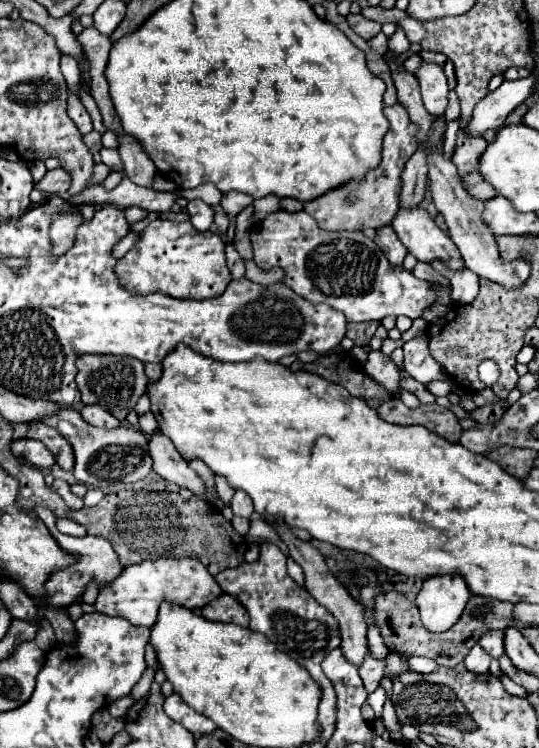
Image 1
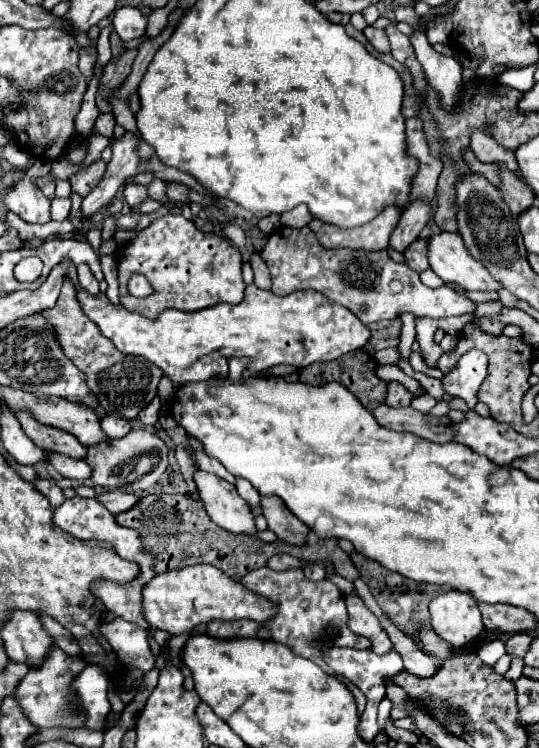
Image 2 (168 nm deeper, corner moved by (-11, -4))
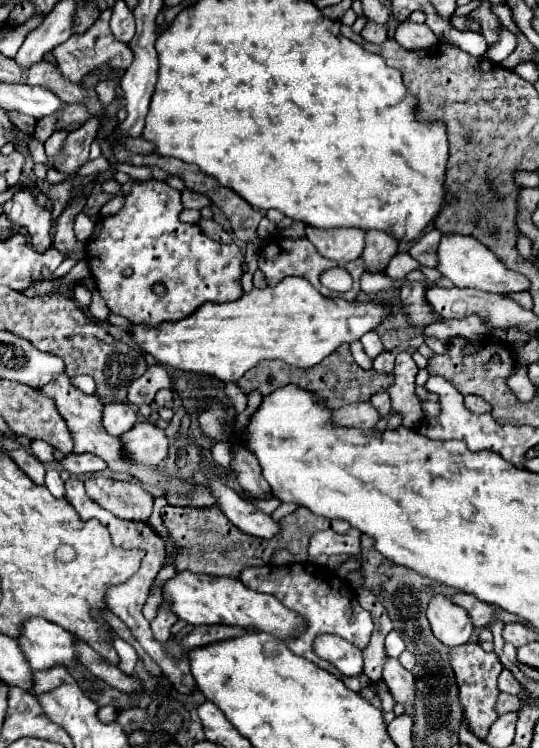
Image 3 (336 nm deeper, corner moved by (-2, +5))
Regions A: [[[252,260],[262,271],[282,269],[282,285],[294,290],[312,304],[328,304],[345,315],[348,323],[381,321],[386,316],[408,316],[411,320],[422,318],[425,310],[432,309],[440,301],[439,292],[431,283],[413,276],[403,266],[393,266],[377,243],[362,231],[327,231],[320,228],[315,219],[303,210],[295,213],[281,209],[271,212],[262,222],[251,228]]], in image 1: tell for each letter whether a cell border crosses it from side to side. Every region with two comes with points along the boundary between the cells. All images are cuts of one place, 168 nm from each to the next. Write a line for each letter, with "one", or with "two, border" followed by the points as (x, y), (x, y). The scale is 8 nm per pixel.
A: one

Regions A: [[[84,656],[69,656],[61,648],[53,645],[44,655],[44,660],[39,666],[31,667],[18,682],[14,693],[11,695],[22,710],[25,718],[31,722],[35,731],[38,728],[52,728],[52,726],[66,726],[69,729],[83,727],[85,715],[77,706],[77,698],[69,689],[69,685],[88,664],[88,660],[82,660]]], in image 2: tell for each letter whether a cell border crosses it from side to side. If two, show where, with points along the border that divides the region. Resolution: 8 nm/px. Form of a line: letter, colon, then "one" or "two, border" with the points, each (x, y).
A: one

